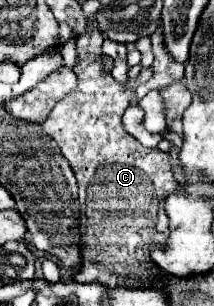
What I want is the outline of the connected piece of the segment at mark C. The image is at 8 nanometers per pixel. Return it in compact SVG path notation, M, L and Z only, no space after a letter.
M90 19L86 33L76 43L78 63L72 71L78 77L78 85L54 105L42 123L42 131L58 143L80 185L82 269L76 281L98 281L108 287L140 287L150 281L150 275L156 275L148 247L162 245L168 237L168 231L160 233L156 229L158 209L164 205L166 195L180 185L174 181L168 153L148 149L124 131L122 115L134 93L126 91L104 69L102 41L104 35L96 29L94 19Z

